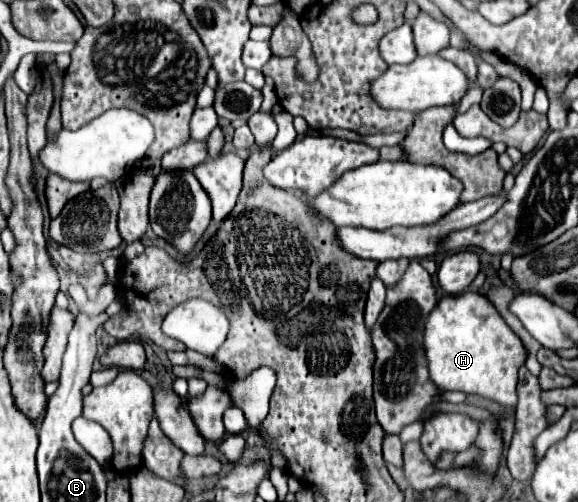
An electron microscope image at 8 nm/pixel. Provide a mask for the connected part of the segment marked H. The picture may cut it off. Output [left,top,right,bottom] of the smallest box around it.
[424,291,528,405]

